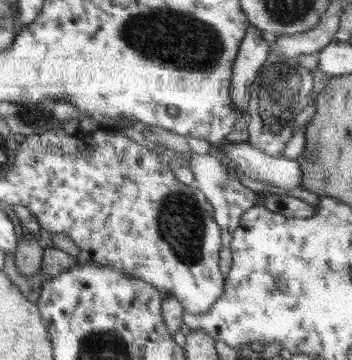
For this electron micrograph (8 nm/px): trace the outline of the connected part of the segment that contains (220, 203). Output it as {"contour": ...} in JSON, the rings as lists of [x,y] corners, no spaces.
{"contour":[[[192,152],[187,160],[195,179],[194,185],[201,190],[213,207],[213,218],[221,229],[222,247],[228,248],[242,214],[250,207],[257,205],[258,194],[244,186],[238,178],[228,174],[226,167],[221,164],[218,158],[210,154]]]}

